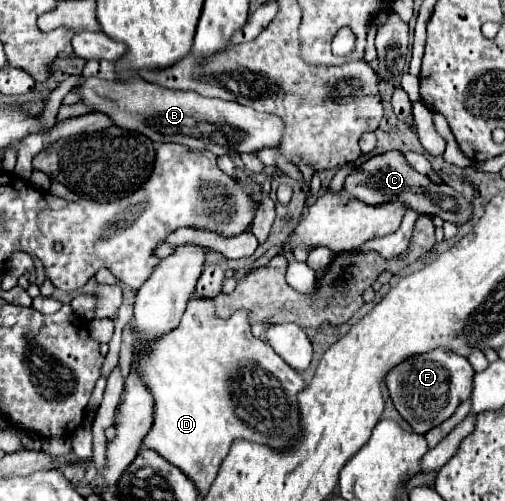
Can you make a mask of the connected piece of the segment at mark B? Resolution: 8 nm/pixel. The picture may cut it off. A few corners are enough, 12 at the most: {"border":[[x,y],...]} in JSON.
{"border":[[84,78],[122,130],[216,156],[276,148],[284,122],[238,102]]}

